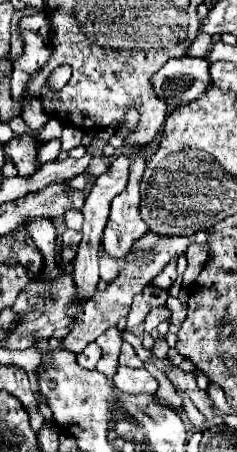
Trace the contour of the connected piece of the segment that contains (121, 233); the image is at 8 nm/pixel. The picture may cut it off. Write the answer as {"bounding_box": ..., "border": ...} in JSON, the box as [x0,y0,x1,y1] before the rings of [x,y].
{"bounding_box":[103,144,149,258],"border":[[[143,144],[143,146],[135,148],[135,154],[131,156],[129,184],[111,202],[111,216],[109,216],[105,232],[103,232],[103,248],[105,248],[105,254],[109,254],[113,258],[125,258],[125,254],[131,250],[131,246],[147,232],[147,224],[141,220],[141,212],[139,212],[139,204],[141,204],[139,184],[141,184],[141,176],[143,176],[143,170],[145,170],[145,154],[147,154],[147,150],[149,150],[149,144]]]}

